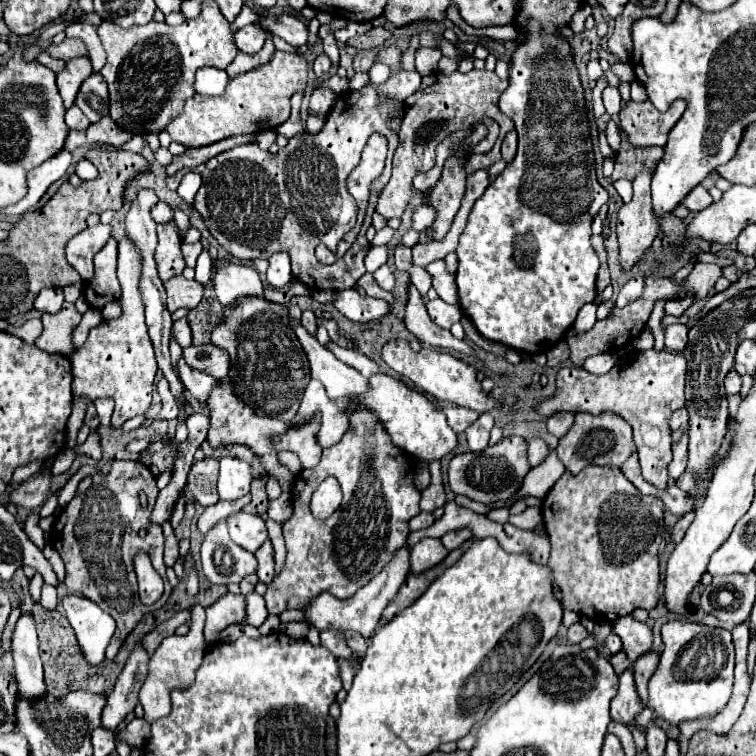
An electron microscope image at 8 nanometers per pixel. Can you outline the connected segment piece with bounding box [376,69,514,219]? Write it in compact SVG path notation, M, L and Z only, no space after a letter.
M472 69L466 75L460 71L454 71L450 75L432 73L428 77L422 77L422 85L418 87L418 91L404 101L404 123L400 129L400 143L398 143L398 149L394 153L392 179L388 181L386 189L382 191L382 197L378 201L376 211L382 213L386 219L402 217L402 213L410 201L410 195L412 195L412 191L410 191L412 177L418 171L428 171L434 167L436 145L452 131L470 129L476 121L480 121L484 117L492 117L494 121L499 123L499 136L496 145L486 154L473 154L469 157L466 171L472 173L478 169L488 169L492 163L496 163L498 159L502 158L501 145L504 135L514 129L512 119L502 115L502 111L498 109L498 99L506 87L508 87L508 81L500 79L496 73L478 71L478 69Z

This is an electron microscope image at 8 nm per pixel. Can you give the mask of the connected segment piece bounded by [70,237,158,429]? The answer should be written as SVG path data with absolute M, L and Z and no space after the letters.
M124 237L118 243L118 281L122 285L122 317L112 321L102 321L94 327L80 349L76 349L70 357L72 373L74 373L74 395L86 395L90 399L112 397L116 401L116 409L112 415L113 428L122 427L124 421L144 415L150 407L154 377L156 377L156 359L154 347L148 337L148 329L144 323L144 303L140 299L140 259L136 259L136 249Z

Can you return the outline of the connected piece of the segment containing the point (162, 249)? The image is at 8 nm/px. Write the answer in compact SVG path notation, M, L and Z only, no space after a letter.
M176 223L158 225L156 263L158 263L158 275L162 281L168 281L170 277L182 274L186 267L180 248L181 241Z

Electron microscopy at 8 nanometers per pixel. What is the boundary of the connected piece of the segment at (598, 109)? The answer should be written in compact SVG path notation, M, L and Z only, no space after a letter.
M601 77L596 86L592 91L592 107L593 114L596 118L600 118L604 113L606 113L605 107L602 101L602 91L608 86L608 83L604 77Z

